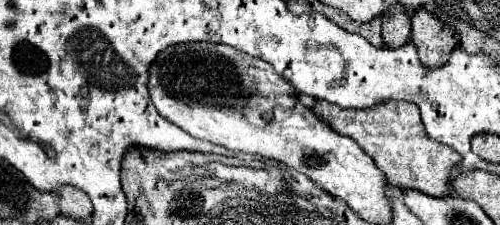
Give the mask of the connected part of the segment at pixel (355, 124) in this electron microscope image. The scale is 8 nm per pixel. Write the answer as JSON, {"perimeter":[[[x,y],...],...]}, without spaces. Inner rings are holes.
{"perimeter":[[[315,99],[315,115],[323,119],[331,129],[339,135],[353,139],[383,171],[389,185],[399,189],[419,189],[427,195],[443,197],[449,193],[447,181],[451,179],[451,167],[455,167],[461,157],[447,145],[435,143],[421,121],[419,107],[407,101],[387,101],[377,103],[375,107],[367,109],[341,109],[327,101]]]}

